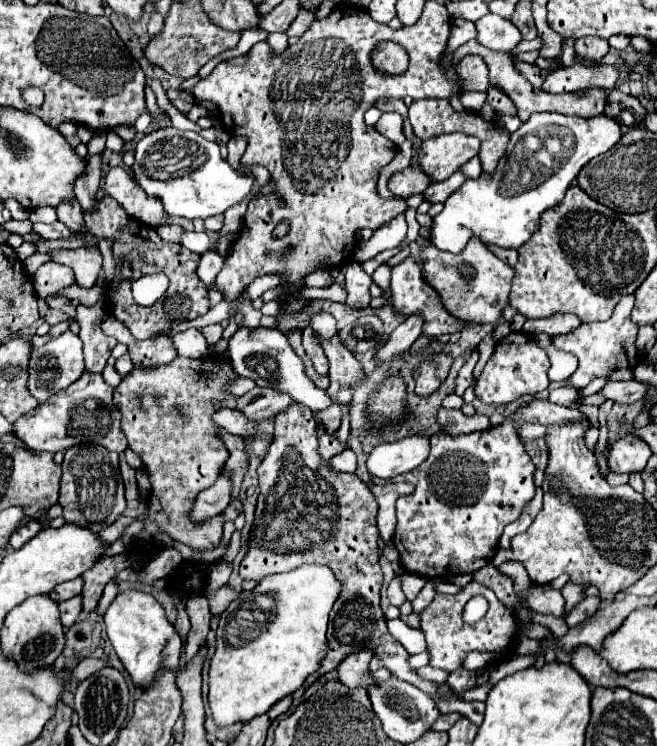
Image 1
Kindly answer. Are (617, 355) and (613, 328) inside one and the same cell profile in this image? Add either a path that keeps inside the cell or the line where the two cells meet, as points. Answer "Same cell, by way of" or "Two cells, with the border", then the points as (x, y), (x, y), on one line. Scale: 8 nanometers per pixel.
Same cell, by way of (610, 342)

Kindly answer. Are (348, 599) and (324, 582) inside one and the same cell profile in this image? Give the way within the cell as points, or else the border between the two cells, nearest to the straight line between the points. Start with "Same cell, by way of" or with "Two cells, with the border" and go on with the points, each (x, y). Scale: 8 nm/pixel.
Two cells, with the border (304, 564), (329, 566), (335, 573), (335, 576), (343, 583), (341, 594), (339, 594), (339, 598), (337, 598), (330, 613), (330, 620)

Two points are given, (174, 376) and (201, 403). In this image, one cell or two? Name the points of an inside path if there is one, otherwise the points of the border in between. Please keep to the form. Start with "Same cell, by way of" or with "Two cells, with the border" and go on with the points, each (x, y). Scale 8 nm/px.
Same cell, by way of (185, 396)

